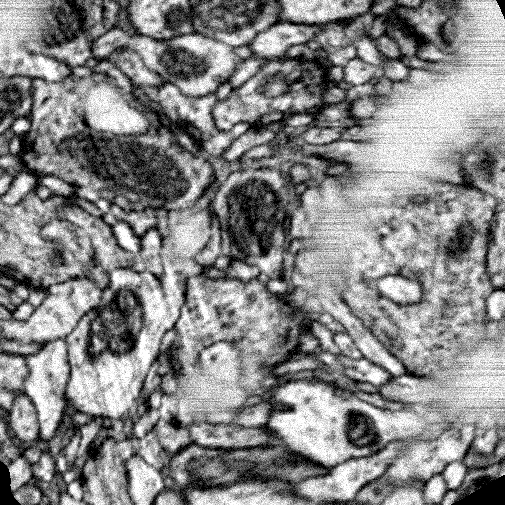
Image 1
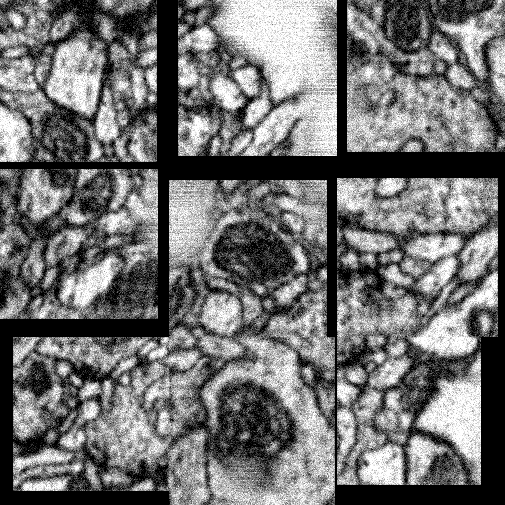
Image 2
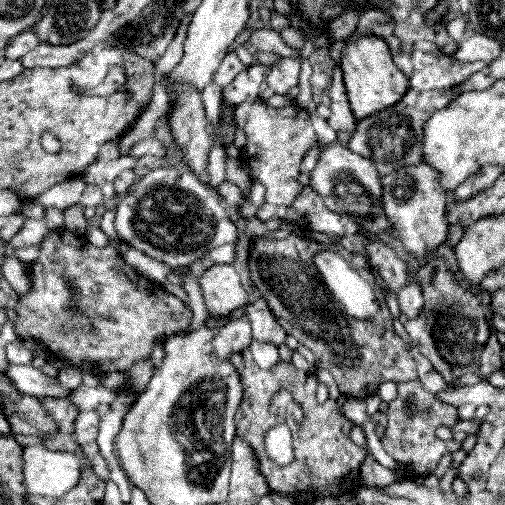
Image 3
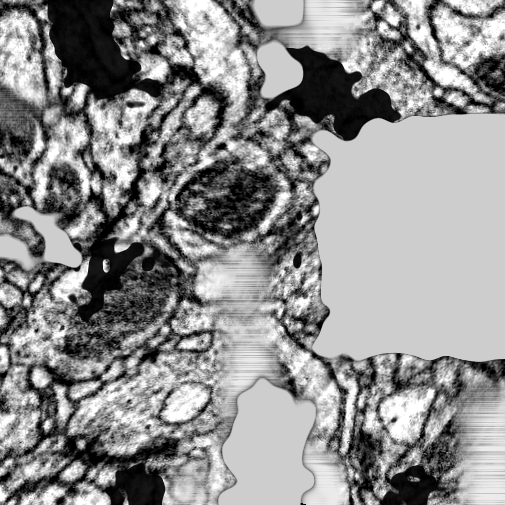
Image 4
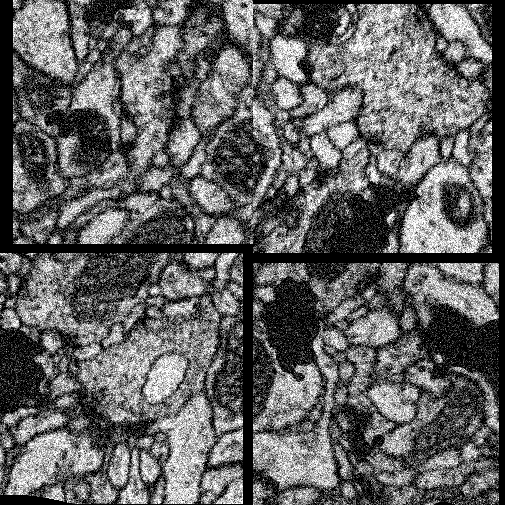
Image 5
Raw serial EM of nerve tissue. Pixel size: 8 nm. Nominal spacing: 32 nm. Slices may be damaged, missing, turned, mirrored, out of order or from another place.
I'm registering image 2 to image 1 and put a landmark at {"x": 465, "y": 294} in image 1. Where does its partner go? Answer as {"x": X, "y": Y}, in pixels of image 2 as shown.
{"x": 437, "y": 100}

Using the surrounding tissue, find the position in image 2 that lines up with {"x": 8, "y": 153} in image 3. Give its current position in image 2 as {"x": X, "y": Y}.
{"x": 436, "y": 198}

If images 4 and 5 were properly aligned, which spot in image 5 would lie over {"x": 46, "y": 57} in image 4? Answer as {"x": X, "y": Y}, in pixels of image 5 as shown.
{"x": 74, "y": 34}

